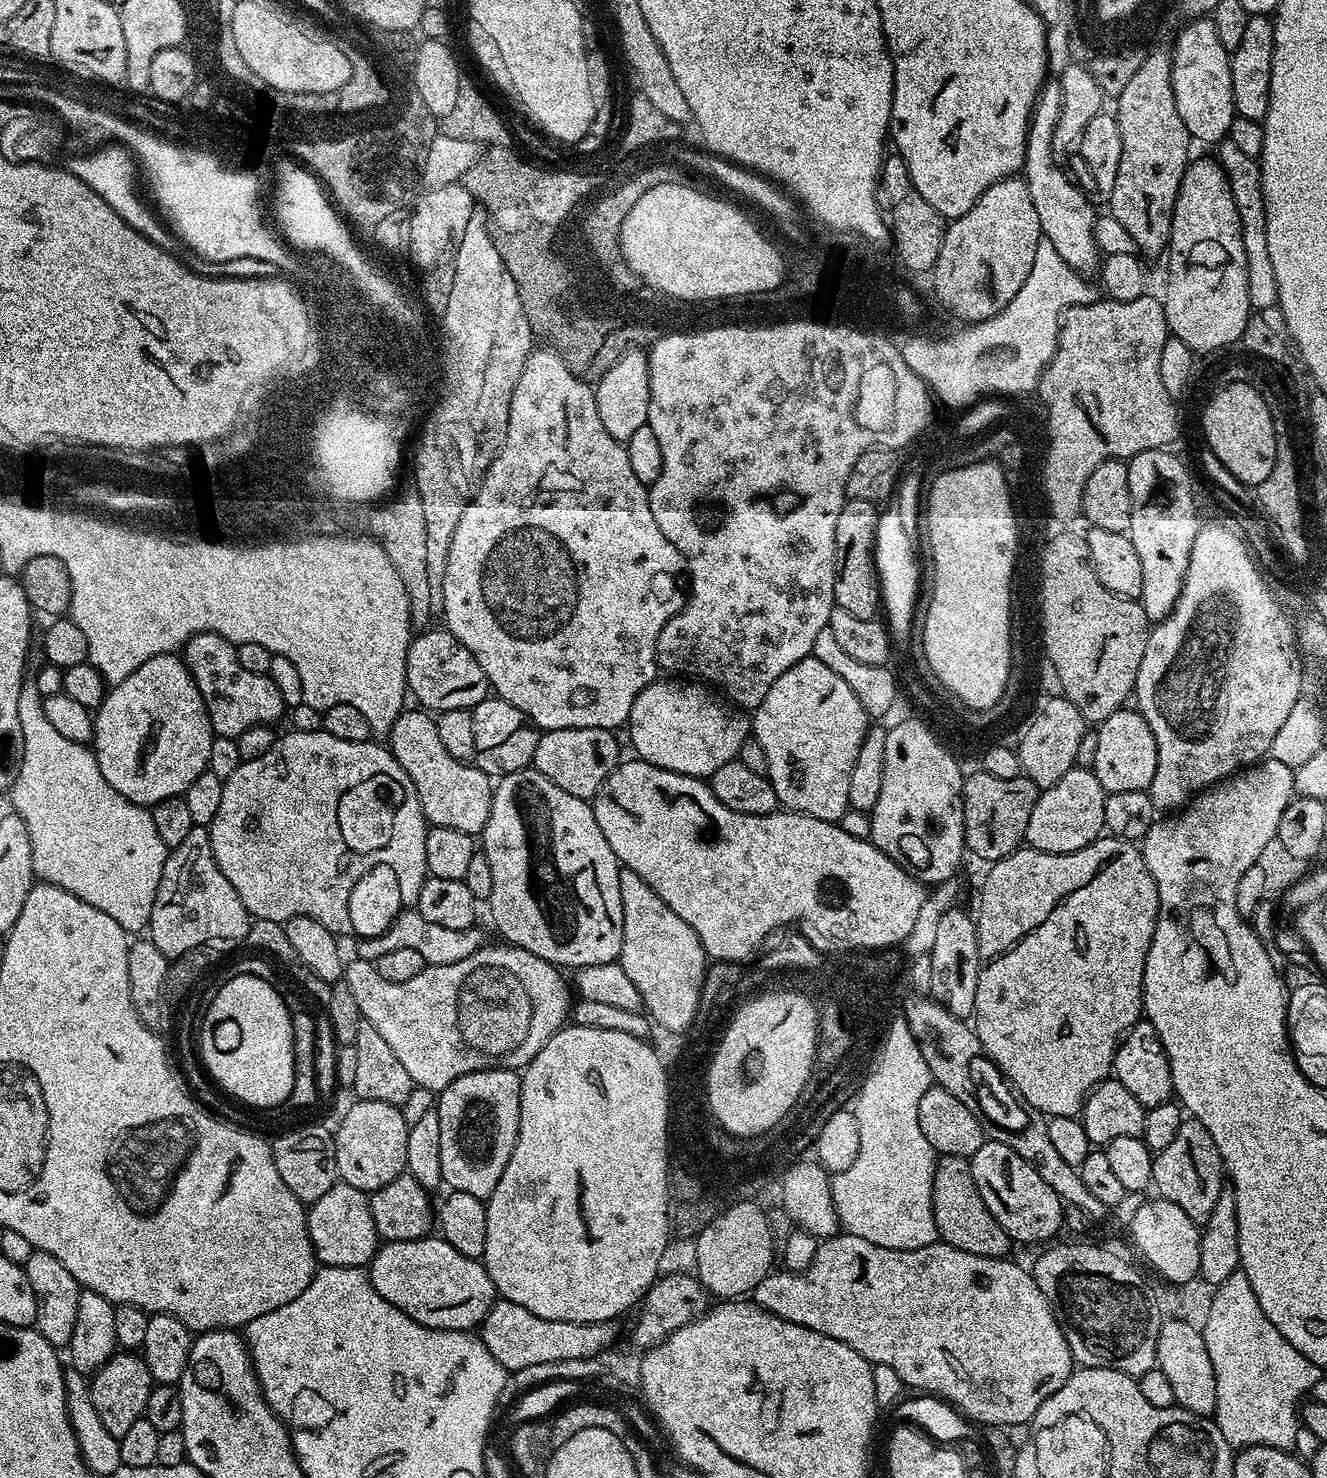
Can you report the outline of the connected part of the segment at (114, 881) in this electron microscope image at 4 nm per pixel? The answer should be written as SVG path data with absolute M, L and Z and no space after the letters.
M21 702L18 706L18 714L22 722L24 756L20 760L20 773L11 781L12 804L16 807L13 808L15 815L24 819L26 826L30 830L30 846L32 847L32 861L34 862L36 876L43 883L58 886L62 890L82 898L82 902L110 914L110 918L114 918L118 922L118 926L122 926L125 932L129 934L143 933L147 929L148 919L154 910L154 898L158 894L158 882L162 878L164 863L170 851L162 842L162 838L158 838L158 830L154 827L154 818L151 811L143 804L131 804L126 798L122 798L122 794L118 794L118 790L114 790L110 786L110 782L106 782L106 778L102 778L102 770L96 761L95 751L89 745L87 748L84 742L80 740L62 738L62 734L58 734L58 730L54 730L54 726L50 726L43 707L39 703L28 704L28 702Z

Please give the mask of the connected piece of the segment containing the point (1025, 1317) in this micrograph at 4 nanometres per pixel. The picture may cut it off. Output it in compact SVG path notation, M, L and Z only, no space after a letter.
M835 1234L827 1239L821 1239L817 1246L817 1253L810 1266L801 1272L776 1270L769 1274L756 1288L754 1293L755 1303L760 1307L778 1314L778 1318L786 1318L798 1326L806 1326L810 1330L818 1330L838 1342L846 1342L850 1350L858 1350L862 1358L866 1358L869 1364L881 1364L891 1366L898 1374L898 1378L904 1380L909 1389L921 1388L924 1394L931 1394L948 1401L977 1425L983 1426L1007 1426L1010 1424L1028 1424L1032 1415L1058 1391L1068 1377L1074 1371L1072 1351L1064 1337L1064 1331L1060 1329L1060 1323L1056 1321L1056 1313L1048 1306L1042 1290L1038 1290L1038 1282L1032 1277L1027 1267L1015 1264L1012 1258L999 1256L979 1256L978 1254L966 1254L966 1250L958 1250L954 1246L943 1242L937 1242L930 1246L922 1246L914 1250L894 1250L886 1246L874 1246L874 1242L866 1242L866 1238L858 1238L847 1234Z

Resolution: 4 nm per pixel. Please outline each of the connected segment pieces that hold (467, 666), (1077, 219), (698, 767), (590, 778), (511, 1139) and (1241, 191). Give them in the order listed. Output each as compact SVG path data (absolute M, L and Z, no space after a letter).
M447 630L441 632L424 632L415 637L408 645L406 658L406 678L408 691L414 697L421 709L432 714L475 708L478 702L489 699L490 685L482 666L458 642L458 638Z
M1048 82L1040 89L1040 96L1032 110L1032 118L1028 121L1028 141L1022 176L1030 190L1034 210L1038 210L1041 233L1075 272L1088 274L1088 271L1095 264L1097 267L1102 260L1102 253L1096 246L1098 212L1097 209L1092 209L1092 204L1084 197L1083 190L1072 185L1071 178L1060 169L1063 167L1052 157L1052 135L1060 117L1061 100L1062 90L1059 83Z
M653 682L646 686L646 690L634 698L634 706L628 715L626 731L632 739L632 748L636 751L633 753L639 759L683 776L711 778L719 768L741 755L740 747L750 740L752 721L739 707L729 706L723 699L712 700L711 694L707 692L709 689L700 682L660 683Z
M567 728L540 732L538 750L534 750L531 767L546 774L554 786L562 786L566 794L591 801L606 782L608 775L621 763L620 744L606 728Z
M487 1068L460 1076L438 1093L434 1111L442 1126L442 1178L451 1191L474 1194L474 1198L487 1201L494 1186L498 1186L498 1178L502 1178L518 1138L520 1078L521 1073L514 1068Z
M1225 138L1218 145L1218 163L1228 173L1228 181L1234 190L1234 200L1240 211L1240 225L1246 246L1246 262L1248 263L1248 289L1253 309L1275 309L1279 305L1278 278L1274 278L1274 265L1270 263L1270 254L1266 246L1266 206L1262 192L1262 174L1260 162L1232 138Z

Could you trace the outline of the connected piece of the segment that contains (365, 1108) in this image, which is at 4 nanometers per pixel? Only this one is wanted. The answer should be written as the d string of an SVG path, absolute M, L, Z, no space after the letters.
M357 1099L340 1120L340 1129L335 1129L336 1170L343 1183L366 1193L377 1192L382 1186L405 1175L406 1138L408 1124L402 1118L399 1107L386 1102Z

